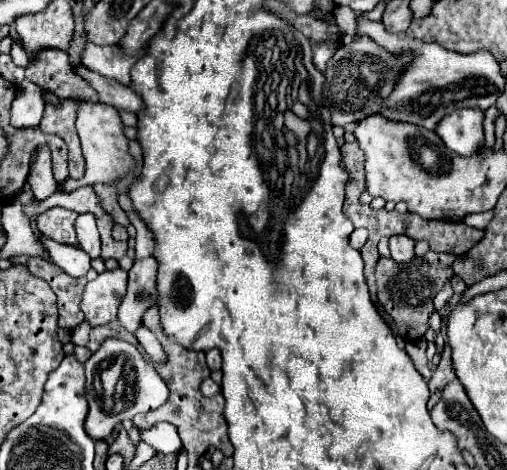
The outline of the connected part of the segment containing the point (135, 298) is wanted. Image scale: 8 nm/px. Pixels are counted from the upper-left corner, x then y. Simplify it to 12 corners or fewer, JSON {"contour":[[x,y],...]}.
{"contour":[[154,256],[134,260],[118,320],[132,334],[158,304]]}

